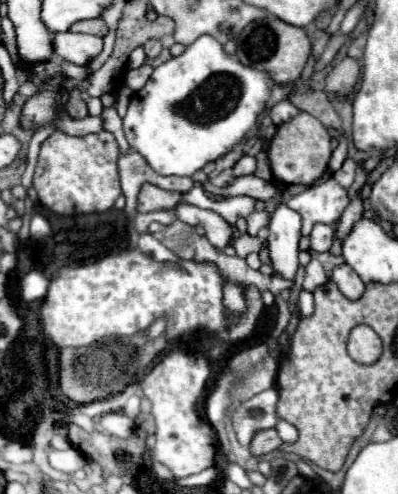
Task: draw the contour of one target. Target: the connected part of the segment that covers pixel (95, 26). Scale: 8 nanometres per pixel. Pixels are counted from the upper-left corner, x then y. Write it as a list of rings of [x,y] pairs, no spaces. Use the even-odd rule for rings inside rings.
[[[86,19],[86,21],[80,21],[80,23],[74,23],[70,29],[76,33],[80,27],[82,33],[92,33],[92,35],[98,35],[98,37],[104,37],[108,33],[108,27],[102,19]]]

